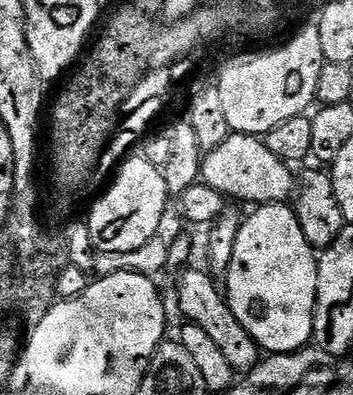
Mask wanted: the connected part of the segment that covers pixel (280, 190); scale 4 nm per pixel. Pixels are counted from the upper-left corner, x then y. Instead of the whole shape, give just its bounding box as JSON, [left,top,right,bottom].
[200,131,298,206]

